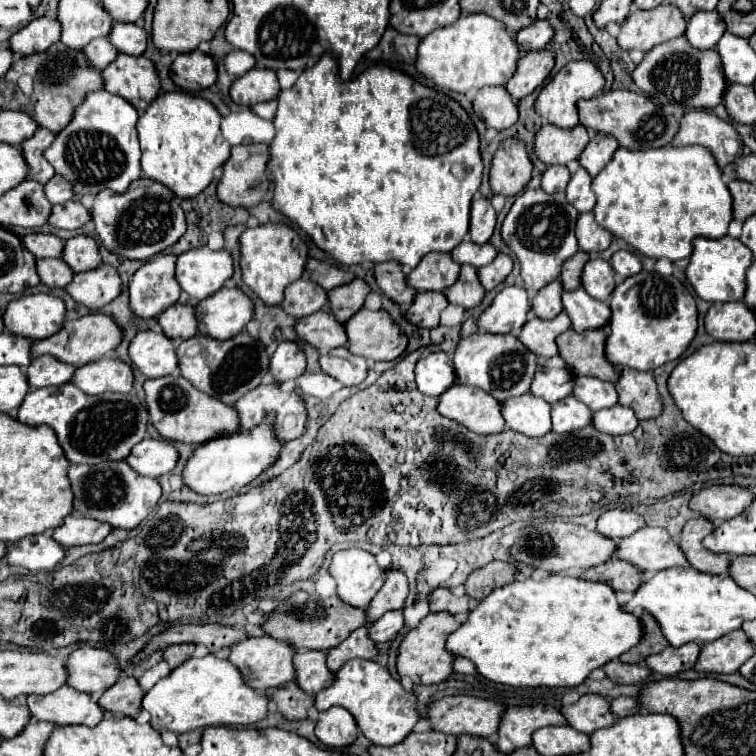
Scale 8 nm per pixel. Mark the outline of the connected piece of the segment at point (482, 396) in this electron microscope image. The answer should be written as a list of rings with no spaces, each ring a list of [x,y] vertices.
[[[456,383],[442,393],[438,411],[448,419],[466,425],[474,433],[494,435],[506,427],[500,401],[486,391],[468,385]]]

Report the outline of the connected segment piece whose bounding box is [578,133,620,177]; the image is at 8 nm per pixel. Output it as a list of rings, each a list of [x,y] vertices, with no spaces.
[[[596,133],[578,161],[592,177],[596,177],[606,167],[606,163],[610,163],[610,159],[618,147],[620,145],[614,137],[610,137],[606,133]]]

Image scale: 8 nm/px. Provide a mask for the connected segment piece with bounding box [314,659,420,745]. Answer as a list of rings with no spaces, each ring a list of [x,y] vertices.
[[[364,659],[346,661],[346,665],[342,665],[338,673],[334,673],[334,683],[314,695],[314,707],[318,711],[326,711],[330,707],[344,707],[356,719],[358,729],[374,745],[400,743],[420,719],[416,713],[414,693],[406,693],[400,681],[390,677],[386,667]]]

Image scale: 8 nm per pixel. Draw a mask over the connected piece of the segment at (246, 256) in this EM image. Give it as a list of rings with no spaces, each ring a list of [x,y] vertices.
[[[266,223],[258,225],[256,229],[246,229],[240,237],[240,267],[244,283],[266,303],[266,305],[280,305],[284,299],[284,289],[302,277],[306,261],[308,261],[308,247],[302,237],[288,225],[282,223]]]

